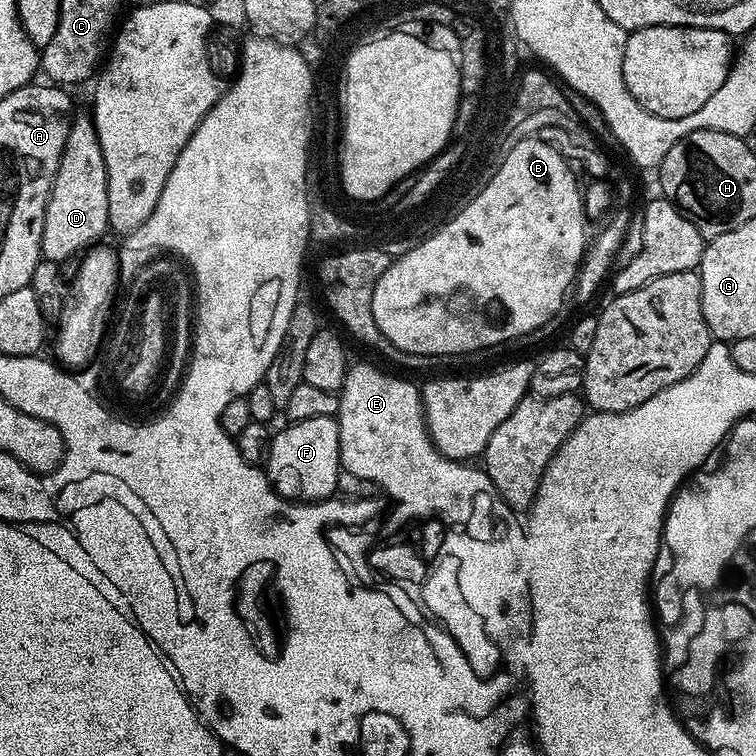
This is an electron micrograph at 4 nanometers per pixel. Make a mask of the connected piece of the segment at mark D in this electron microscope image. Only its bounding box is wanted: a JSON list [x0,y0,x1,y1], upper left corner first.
[40,115,108,262]

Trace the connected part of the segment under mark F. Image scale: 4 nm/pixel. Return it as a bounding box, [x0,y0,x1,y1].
[266,417,342,502]

